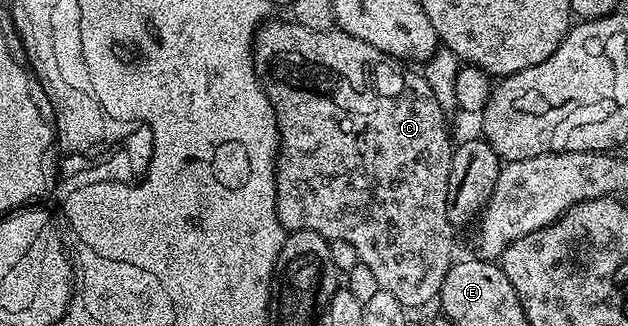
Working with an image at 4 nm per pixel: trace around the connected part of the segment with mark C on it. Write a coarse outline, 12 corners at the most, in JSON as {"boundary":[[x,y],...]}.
{"boundary":[[262,22],[279,221],[405,308],[455,262],[420,70]]}

